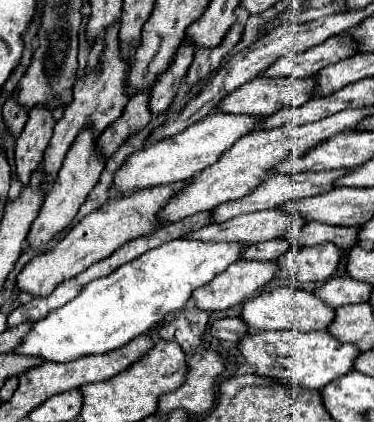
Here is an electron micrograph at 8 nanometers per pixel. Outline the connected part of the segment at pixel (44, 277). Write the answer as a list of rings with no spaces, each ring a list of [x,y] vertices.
[[[175,183],[175,185],[163,185],[163,187],[153,187],[153,189],[143,189],[139,193],[131,193],[125,195],[121,199],[115,201],[107,201],[105,205],[101,205],[97,211],[89,213],[87,217],[83,217],[77,225],[73,225],[65,237],[53,245],[49,251],[35,255],[17,275],[17,291],[19,293],[27,293],[31,297],[47,297],[53,293],[53,289],[63,283],[65,279],[73,279],[79,273],[83,273],[87,267],[91,267],[93,263],[109,257],[115,249],[119,249],[123,243],[147,235],[151,231],[155,231],[159,227],[155,213],[167,203],[167,199],[171,199],[179,189],[183,187],[183,183]]]

